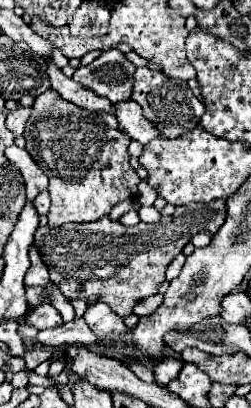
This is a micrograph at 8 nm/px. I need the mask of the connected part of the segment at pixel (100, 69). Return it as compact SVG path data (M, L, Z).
M118 49L100 53L88 67L78 67L72 75L74 81L92 89L94 93L110 99L112 103L130 101L134 89L134 65Z

